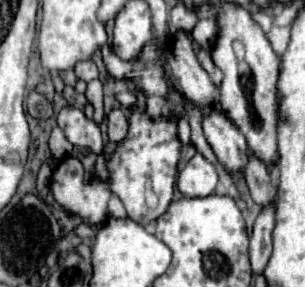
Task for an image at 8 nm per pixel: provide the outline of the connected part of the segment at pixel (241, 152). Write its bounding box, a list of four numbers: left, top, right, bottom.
[202,106,248,172]

